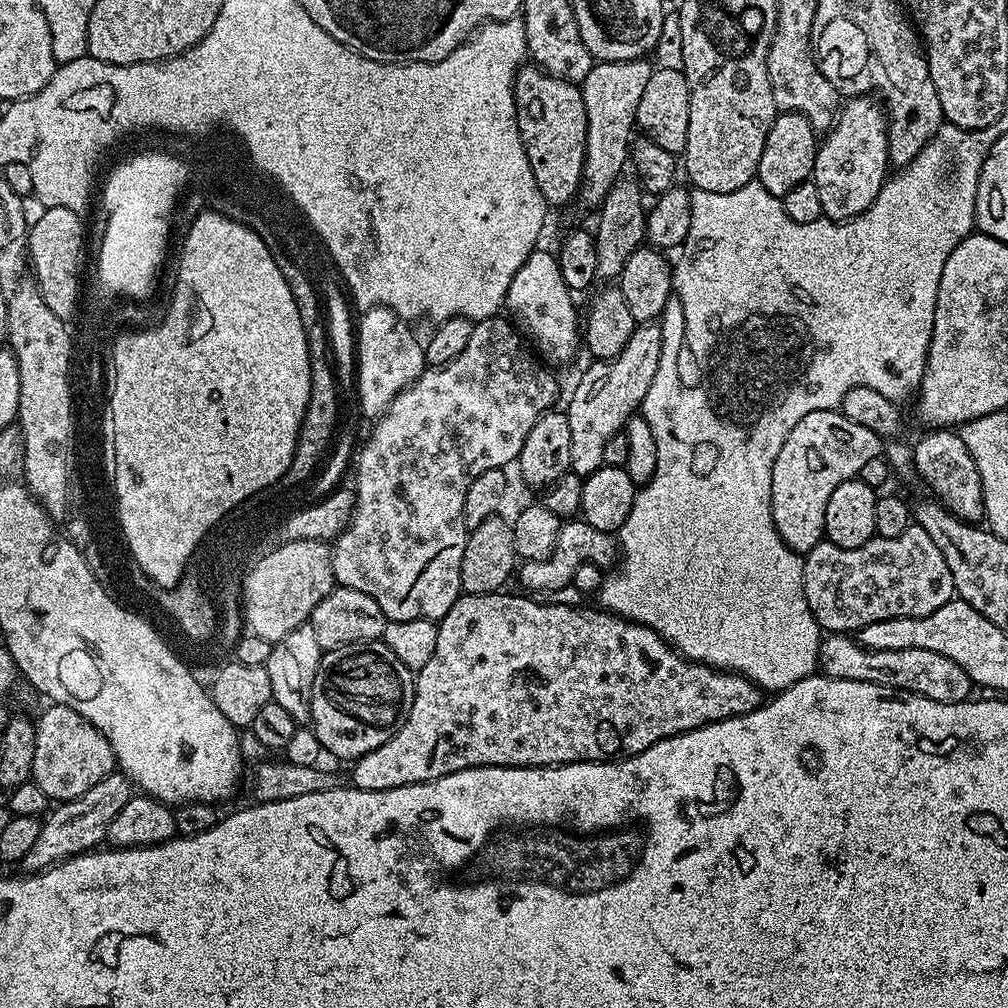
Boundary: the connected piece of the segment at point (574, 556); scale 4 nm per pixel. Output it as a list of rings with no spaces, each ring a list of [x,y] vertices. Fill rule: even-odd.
[[[568,518],[560,525],[560,533],[554,552],[542,561],[525,560],[519,565],[518,580],[525,593],[540,594],[536,592],[548,592],[555,594],[558,590],[569,587],[574,578],[574,570],[583,564],[596,564],[605,570],[611,569],[618,560],[618,540],[613,533],[594,530],[582,518]]]

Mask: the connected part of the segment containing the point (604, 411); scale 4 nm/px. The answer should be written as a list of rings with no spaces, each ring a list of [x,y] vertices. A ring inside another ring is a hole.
[[[649,322],[637,326],[634,334],[630,334],[630,342],[622,346],[622,354],[612,360],[591,361],[592,365],[580,376],[572,397],[568,400],[566,411],[570,422],[570,462],[572,471],[583,478],[594,474],[594,470],[605,467],[602,454],[606,451],[606,442],[614,434],[618,434],[627,424],[631,416],[637,415],[638,409],[646,398],[646,390],[650,390],[650,382],[654,382],[654,374],[658,374],[658,362],[662,358],[662,330],[659,323]]]

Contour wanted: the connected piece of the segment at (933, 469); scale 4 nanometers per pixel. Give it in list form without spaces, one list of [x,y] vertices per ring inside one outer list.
[[[946,428],[925,431],[925,436],[917,444],[911,445],[912,468],[928,483],[933,497],[960,520],[980,522],[985,519],[982,478],[966,442],[962,442],[959,431]]]

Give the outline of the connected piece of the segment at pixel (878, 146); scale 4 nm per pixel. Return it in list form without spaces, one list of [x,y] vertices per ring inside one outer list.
[[[868,96],[849,99],[839,109],[836,123],[819,141],[814,158],[810,179],[818,186],[824,216],[842,221],[862,214],[878,198],[889,175],[888,121],[883,107]]]

